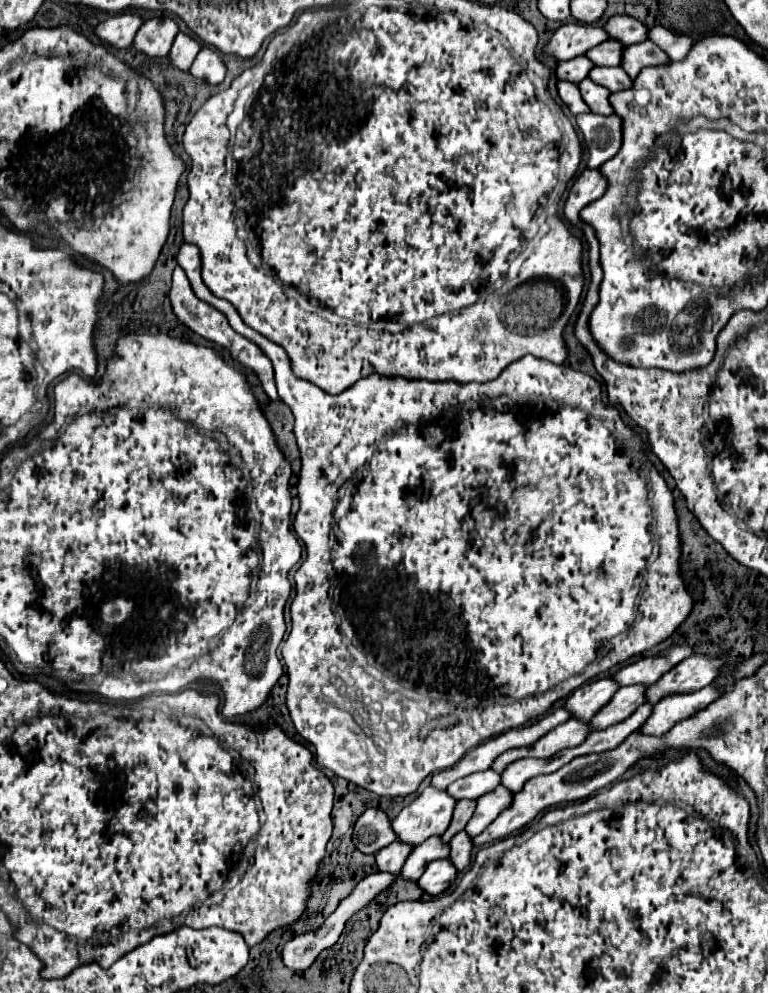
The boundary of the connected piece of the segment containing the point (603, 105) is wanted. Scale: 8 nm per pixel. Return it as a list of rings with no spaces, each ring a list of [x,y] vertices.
[[[585,78],[583,82],[579,82],[579,90],[581,90],[581,96],[583,96],[585,104],[589,106],[589,110],[593,114],[605,114],[605,116],[613,114],[613,108],[611,108],[611,104],[607,100],[611,92],[607,88],[603,88],[603,86],[595,84],[593,80]]]

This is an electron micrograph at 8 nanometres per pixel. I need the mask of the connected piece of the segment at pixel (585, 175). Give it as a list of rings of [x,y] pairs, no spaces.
[[[583,170],[583,172],[575,178],[575,182],[573,182],[571,190],[569,190],[569,196],[567,196],[565,206],[563,206],[563,216],[565,216],[575,228],[579,228],[585,236],[587,236],[589,228],[587,228],[577,216],[579,216],[579,212],[581,212],[583,206],[587,206],[589,202],[593,202],[593,200],[597,200],[599,196],[603,196],[605,188],[607,188],[607,184],[605,184],[605,178],[601,176],[599,170]]]

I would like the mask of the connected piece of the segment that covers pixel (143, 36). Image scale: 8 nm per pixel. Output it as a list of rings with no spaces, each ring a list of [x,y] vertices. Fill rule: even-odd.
[[[171,18],[147,20],[147,22],[143,22],[143,26],[137,32],[133,48],[149,58],[167,56],[177,32],[179,32],[179,28]]]

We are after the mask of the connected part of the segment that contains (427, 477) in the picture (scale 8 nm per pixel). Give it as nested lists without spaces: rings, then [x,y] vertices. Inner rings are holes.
[[[185,242],[179,248],[177,264],[185,270],[197,298],[223,312],[235,332],[255,342],[265,352],[275,370],[277,392],[295,414],[295,436],[303,466],[297,488],[301,508],[295,516],[293,528],[305,544],[307,558],[295,572],[297,594],[291,602],[293,626],[289,638],[281,646],[281,654],[289,676],[287,708],[291,712],[291,720],[297,732],[315,746],[315,756],[319,752],[319,768],[327,768],[379,796],[413,794],[427,774],[451,768],[469,748],[489,740],[491,736],[523,726],[527,720],[547,712],[557,700],[569,696],[575,688],[599,672],[607,672],[627,658],[651,650],[669,638],[673,630],[689,616],[693,600],[687,594],[679,574],[679,530],[671,490],[655,468],[651,468],[647,476],[647,466],[641,460],[639,436],[635,438],[617,410],[601,402],[601,386],[589,374],[569,366],[557,366],[535,356],[523,356],[521,360],[511,362],[505,372],[501,372],[501,378],[485,384],[405,380],[401,376],[389,380],[387,376],[373,374],[353,384],[353,388],[333,396],[311,382],[297,378],[291,372],[287,352],[279,344],[265,340],[265,336],[259,332],[253,332],[253,328],[243,324],[241,316],[237,316],[237,310],[227,300],[221,300],[209,292],[201,280],[201,252],[195,244]],[[649,492],[655,496],[649,498]],[[653,510],[659,556],[649,564],[653,552]],[[333,608],[341,608],[341,612],[349,612],[349,608],[365,612],[365,649],[359,644],[344,643],[343,635],[337,628],[339,612],[333,612]]]

